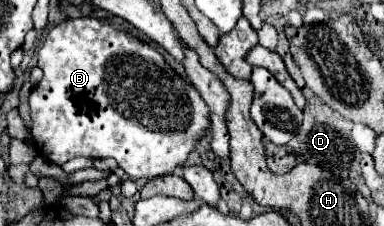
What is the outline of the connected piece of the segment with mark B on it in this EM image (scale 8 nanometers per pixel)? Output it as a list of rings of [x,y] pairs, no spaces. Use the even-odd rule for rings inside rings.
[[[79,17],[79,19],[67,19],[59,25],[55,25],[39,53],[37,53],[37,59],[39,59],[39,67],[43,69],[43,79],[39,85],[33,87],[31,95],[29,95],[29,105],[31,105],[31,119],[33,119],[33,141],[35,141],[35,147],[39,151],[39,155],[43,155],[45,159],[57,163],[57,165],[63,165],[67,163],[69,159],[75,159],[75,157],[91,157],[91,159],[105,159],[105,157],[113,157],[117,161],[117,165],[131,177],[131,179],[139,179],[139,177],[157,177],[157,175],[165,175],[165,173],[171,173],[175,167],[183,165],[187,155],[193,151],[195,143],[205,135],[209,133],[209,119],[207,119],[207,105],[199,99],[199,93],[185,81],[181,79],[163,59],[163,55],[147,45],[145,41],[137,39],[135,35],[127,33],[127,31],[121,31],[117,27],[113,27],[111,23],[103,23],[95,17]]]

